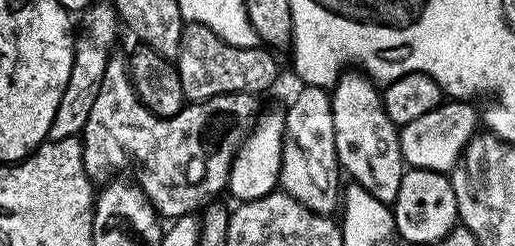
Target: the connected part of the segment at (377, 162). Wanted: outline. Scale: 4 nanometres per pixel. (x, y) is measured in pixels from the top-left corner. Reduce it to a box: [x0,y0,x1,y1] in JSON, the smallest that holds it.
[331,72,407,204]

